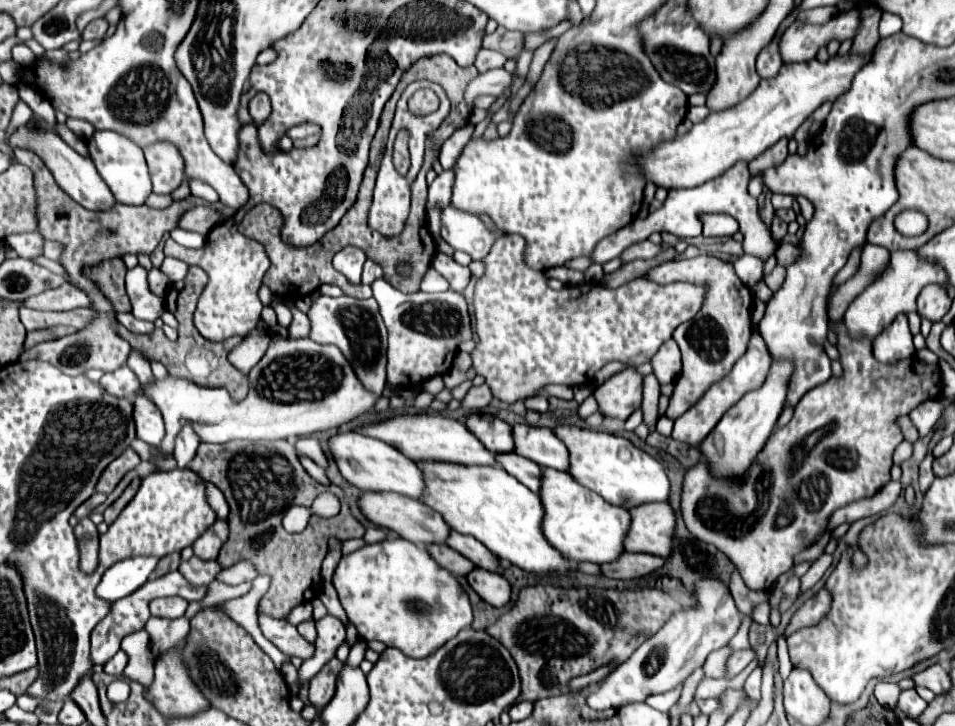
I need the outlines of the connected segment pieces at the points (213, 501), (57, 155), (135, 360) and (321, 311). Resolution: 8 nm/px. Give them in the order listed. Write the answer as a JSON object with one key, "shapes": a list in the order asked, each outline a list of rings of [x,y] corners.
{"shapes":[[[[205,482],[205,486],[207,486],[207,500],[209,500],[209,506],[215,510],[215,514],[217,514],[219,518],[227,518],[229,508],[227,508],[225,496],[223,496],[223,494],[213,486],[213,484]]],[[[19,126],[11,136],[9,136],[9,144],[13,148],[25,148],[25,150],[33,150],[49,168],[49,172],[53,174],[55,182],[81,206],[85,206],[87,210],[107,210],[109,206],[113,206],[115,198],[109,190],[109,186],[101,180],[95,164],[77,154],[67,142],[61,140],[61,136],[49,128],[49,126],[39,126],[39,130],[31,130],[29,126]]],[[[137,350],[131,352],[127,366],[137,374],[141,386],[149,386],[149,384],[153,384],[153,378],[155,378],[155,376],[153,376],[153,372],[151,372],[151,366],[149,366],[147,358],[143,358]]],[[[319,296],[313,300],[309,312],[311,332],[309,338],[319,344],[335,344],[341,348],[341,352],[353,362],[353,368],[357,370],[357,376],[365,384],[367,390],[373,390],[375,394],[383,392],[383,386],[387,382],[385,378],[385,364],[387,364],[387,330],[383,324],[383,318],[379,314],[379,306],[373,298],[359,300],[351,296]]]]}

